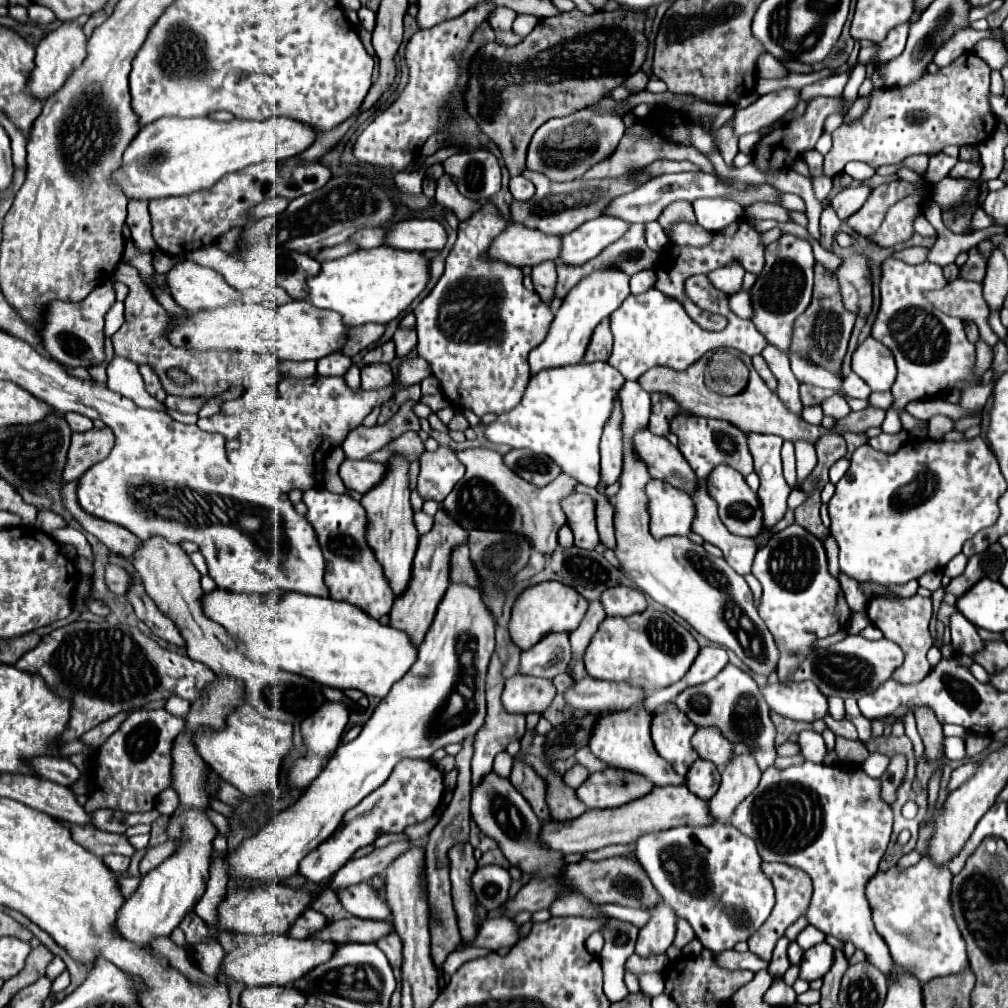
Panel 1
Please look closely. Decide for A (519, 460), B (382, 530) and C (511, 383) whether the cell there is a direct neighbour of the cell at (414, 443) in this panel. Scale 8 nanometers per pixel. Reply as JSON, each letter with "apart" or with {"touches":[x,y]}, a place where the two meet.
{"A":"apart","B":{"touches":[398,452]},"C":"apart"}

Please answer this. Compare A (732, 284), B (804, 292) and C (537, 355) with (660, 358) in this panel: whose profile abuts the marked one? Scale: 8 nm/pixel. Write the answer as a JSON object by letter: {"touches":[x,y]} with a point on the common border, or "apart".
{"A":{"touches":[714,286]},"B":{"touches":[759,331]},"C":{"touches":[619,305]}}

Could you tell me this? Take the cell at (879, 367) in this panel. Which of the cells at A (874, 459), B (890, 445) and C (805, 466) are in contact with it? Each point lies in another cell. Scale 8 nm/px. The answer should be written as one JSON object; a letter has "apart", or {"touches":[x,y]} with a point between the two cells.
{"A":"apart","B":"apart","C":"apart"}

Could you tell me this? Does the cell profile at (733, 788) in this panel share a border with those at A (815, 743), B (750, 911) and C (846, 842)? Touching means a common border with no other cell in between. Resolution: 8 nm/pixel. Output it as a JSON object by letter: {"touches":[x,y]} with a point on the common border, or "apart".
{"A":"apart","B":{"touches":[721,824]},"C":{"touches":[745,798]}}

